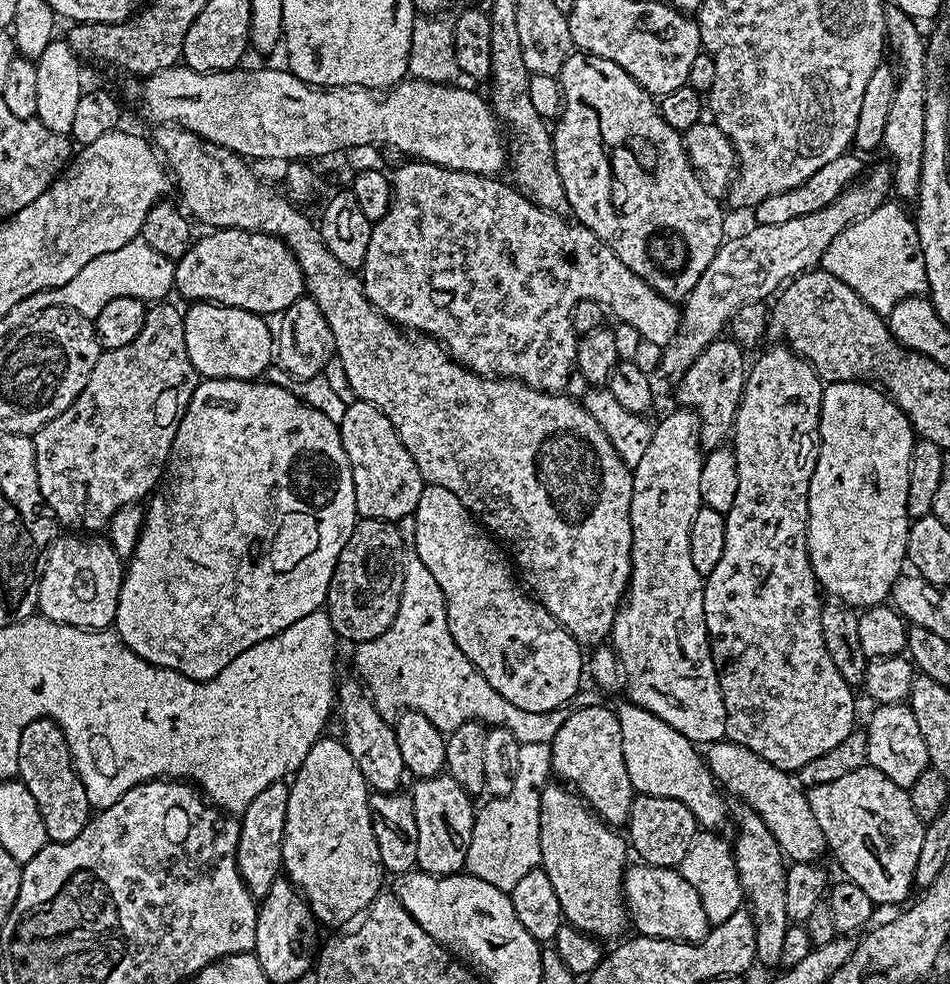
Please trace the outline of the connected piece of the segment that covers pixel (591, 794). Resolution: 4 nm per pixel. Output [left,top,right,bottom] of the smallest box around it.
[551,707,634,825]

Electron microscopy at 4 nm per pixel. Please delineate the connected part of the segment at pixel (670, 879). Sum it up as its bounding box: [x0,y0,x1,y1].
[624,867,710,944]

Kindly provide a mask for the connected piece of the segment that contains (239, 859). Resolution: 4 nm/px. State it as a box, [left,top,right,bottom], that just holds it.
[236,782,289,898]

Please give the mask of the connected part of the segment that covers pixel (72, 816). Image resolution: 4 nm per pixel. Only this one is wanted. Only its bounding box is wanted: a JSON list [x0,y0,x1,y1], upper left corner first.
[16,718,90,844]

